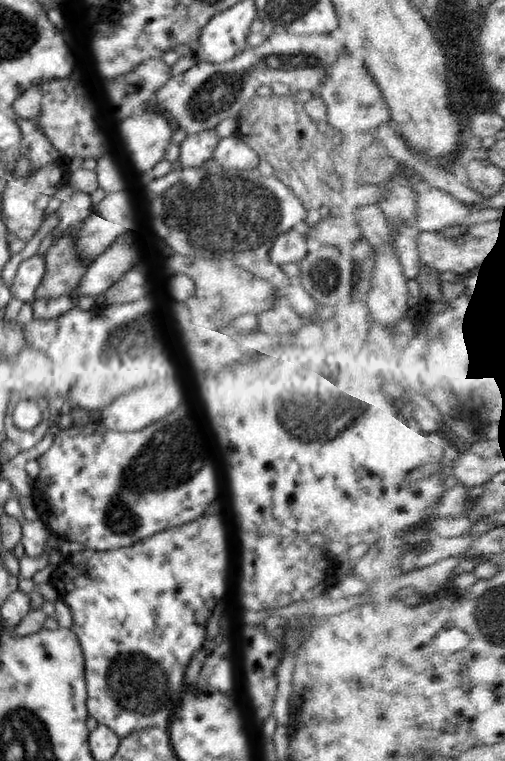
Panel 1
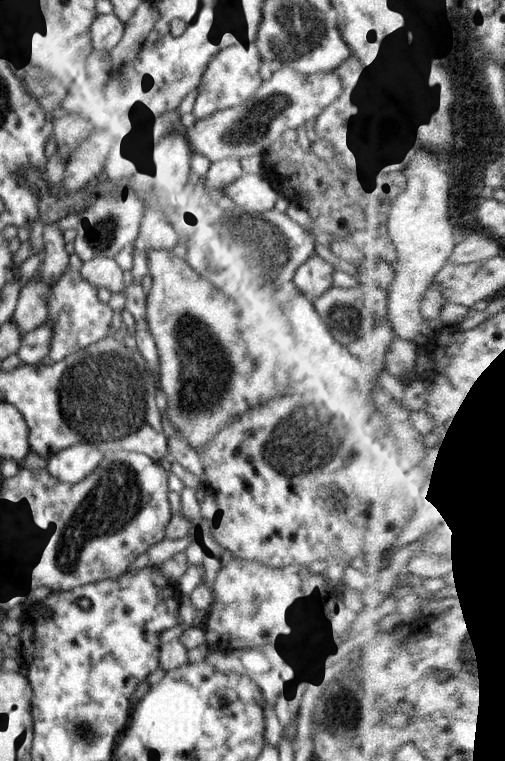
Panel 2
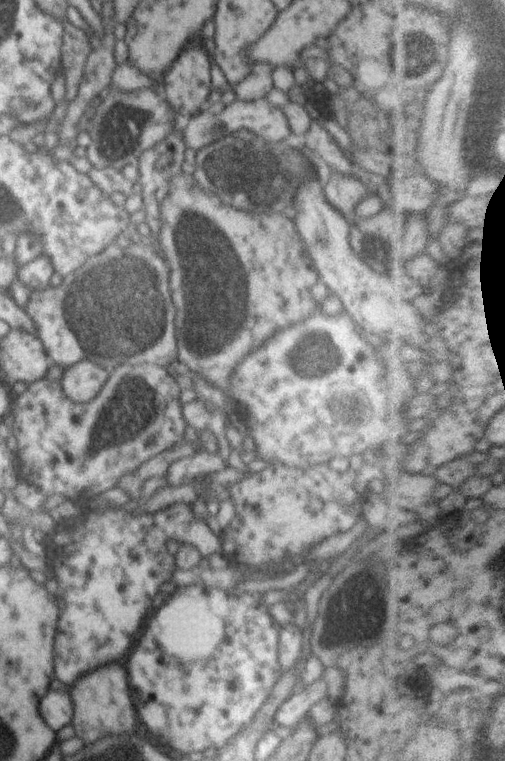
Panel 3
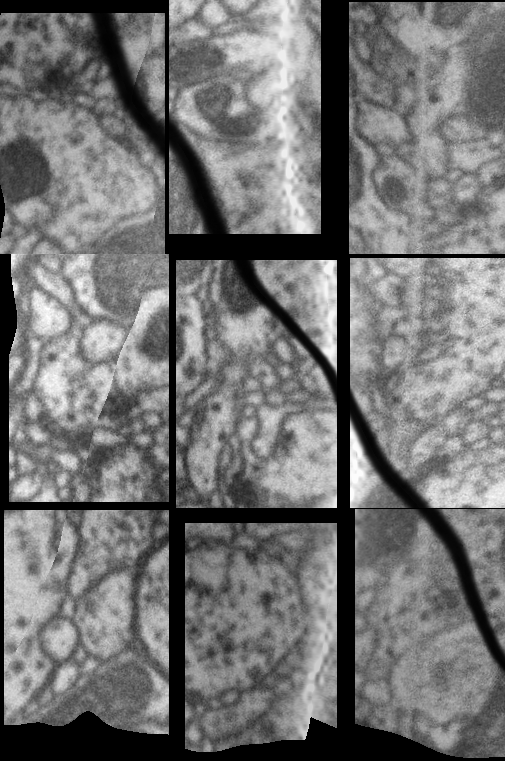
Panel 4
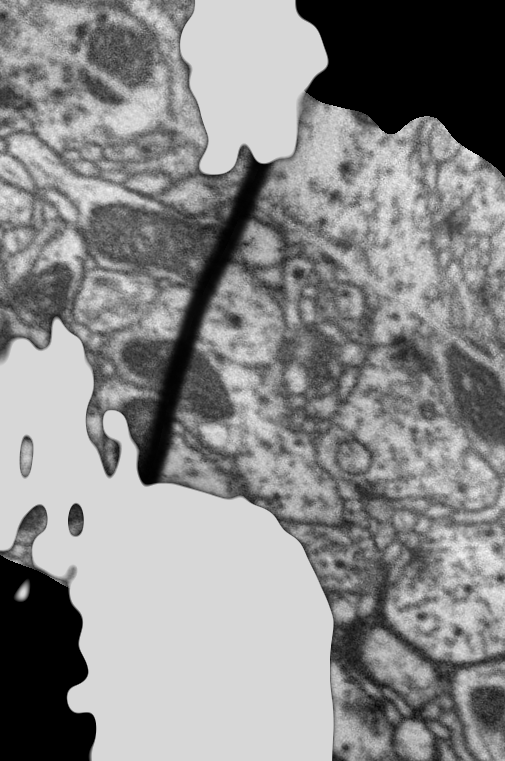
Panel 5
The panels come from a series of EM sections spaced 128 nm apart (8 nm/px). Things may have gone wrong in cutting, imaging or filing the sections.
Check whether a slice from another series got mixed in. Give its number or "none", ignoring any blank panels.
none

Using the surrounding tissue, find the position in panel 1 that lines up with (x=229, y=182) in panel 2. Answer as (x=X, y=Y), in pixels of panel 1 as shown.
(x=207, y=141)

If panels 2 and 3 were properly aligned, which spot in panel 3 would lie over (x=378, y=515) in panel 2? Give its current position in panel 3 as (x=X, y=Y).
(x=396, y=424)

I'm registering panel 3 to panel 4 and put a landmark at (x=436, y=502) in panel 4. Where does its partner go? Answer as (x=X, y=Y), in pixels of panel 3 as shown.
(x=438, y=554)

